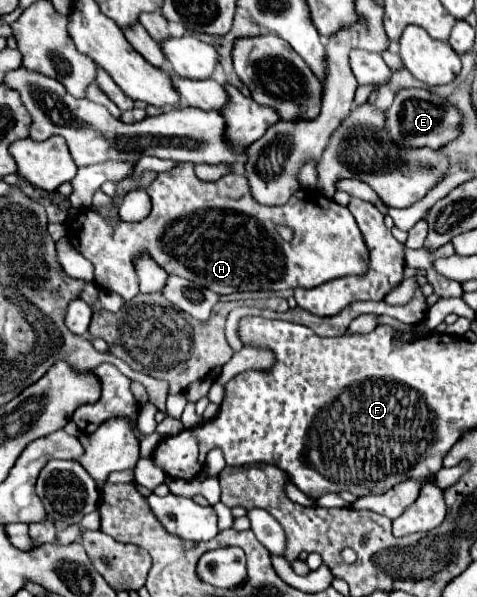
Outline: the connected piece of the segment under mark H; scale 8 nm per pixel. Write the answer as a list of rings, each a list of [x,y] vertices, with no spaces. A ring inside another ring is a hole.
[[[183,162],[169,172],[161,172],[147,188],[147,194],[151,194],[153,210],[141,222],[121,222],[117,228],[111,228],[99,214],[79,212],[67,224],[69,242],[95,266],[97,286],[117,292],[123,300],[129,300],[139,292],[139,278],[133,268],[133,260],[141,252],[149,254],[167,274],[187,278],[217,294],[233,294],[239,290],[309,290],[341,276],[365,274],[367,270],[367,246],[353,214],[345,206],[339,206],[331,198],[323,196],[319,190],[301,188],[283,206],[263,206],[251,196],[249,184],[241,174],[225,174],[217,182],[201,182],[193,172],[193,164]],[[275,224],[291,226],[295,232],[293,240],[279,240]]]

